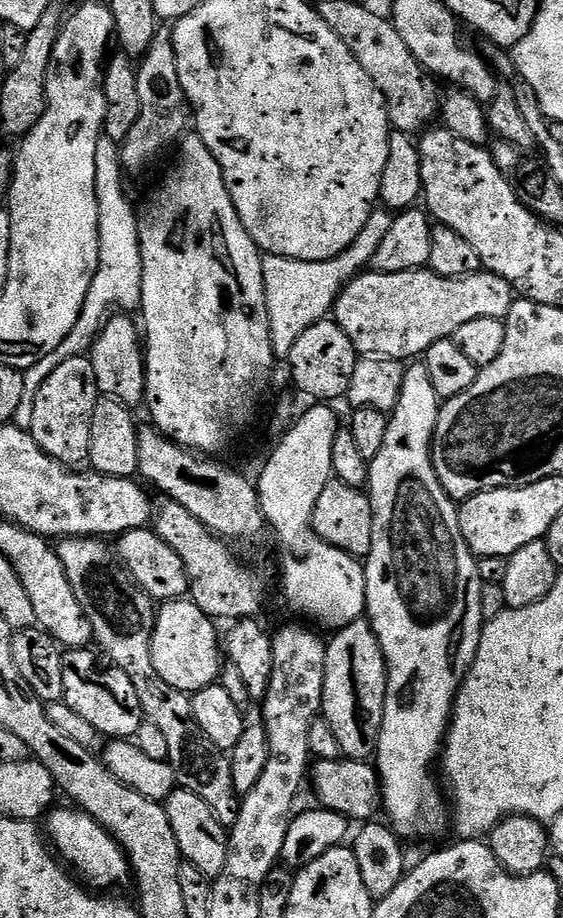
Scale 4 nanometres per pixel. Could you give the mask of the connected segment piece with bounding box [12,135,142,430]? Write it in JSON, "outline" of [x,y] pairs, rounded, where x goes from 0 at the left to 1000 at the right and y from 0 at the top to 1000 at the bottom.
{"outline":[[[179,147],[174,163],[167,163],[167,203],[174,211],[174,294],[160,307],[160,316],[153,316],[153,329],[142,339],[139,351],[131,351],[131,359],[110,368],[103,381],[89,381],[82,390],[60,394],[43,405],[43,428],[39,439],[32,442],[32,451],[25,451],[21,461],[44,468],[53,464],[53,454],[60,451],[60,429],[67,429],[67,420],[89,412],[89,406],[117,390],[147,388],[162,385],[163,374],[185,358],[188,350],[208,340],[234,342],[249,336],[252,325],[252,277],[249,276],[249,242],[243,228],[234,228],[227,214],[220,210],[220,196],[213,181],[213,158],[194,148]]]}

